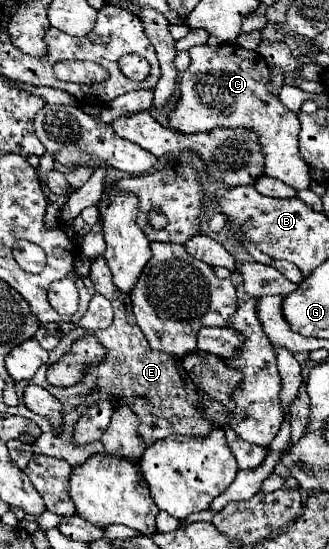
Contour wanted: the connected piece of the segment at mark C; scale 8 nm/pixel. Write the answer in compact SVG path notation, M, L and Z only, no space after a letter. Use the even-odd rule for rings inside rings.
M217 44L217 46L195 46L191 48L191 66L183 72L183 78L179 82L181 90L181 100L177 102L177 108L169 114L169 122L173 128L185 134L195 134L195 132L211 132L213 128L251 128L259 134L259 148L265 158L265 174L271 178L277 178L285 182L287 186L299 190L309 188L311 176L309 176L309 166L299 154L299 144L297 144L297 134L299 134L299 118L287 110L277 96L271 96L267 92L267 82L269 82L269 66L265 64L263 56L257 52L245 50L239 44Z

